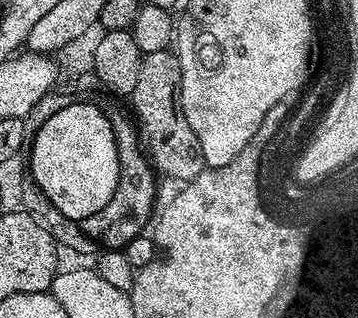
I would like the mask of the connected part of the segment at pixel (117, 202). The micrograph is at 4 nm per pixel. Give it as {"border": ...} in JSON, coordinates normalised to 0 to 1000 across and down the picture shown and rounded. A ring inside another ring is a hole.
{"border":[[[372,393],[363,396],[318,396],[330,513],[335,528],[349,531],[349,541],[335,547],[327,594],[318,597],[307,638],[293,645],[291,654],[271,660],[257,679],[223,692],[235,733],[279,774],[307,786],[352,780],[372,745],[397,736],[408,723],[405,708],[411,695],[413,701],[419,698],[436,660],[439,575],[433,563],[439,566],[439,550],[408,491],[408,478],[397,465],[385,403]]]}

